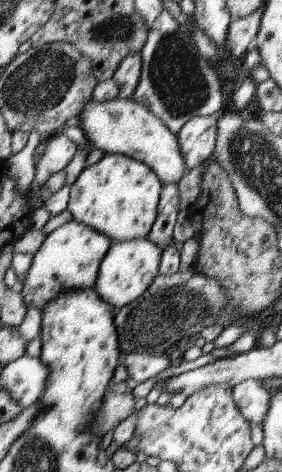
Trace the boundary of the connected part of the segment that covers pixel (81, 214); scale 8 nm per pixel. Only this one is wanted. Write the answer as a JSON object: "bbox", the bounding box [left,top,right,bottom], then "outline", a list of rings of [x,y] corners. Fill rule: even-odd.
{"bbox":[67,155,161,243],"outline":[[[103,155],[101,161],[85,167],[73,181],[67,211],[73,221],[103,233],[111,243],[141,241],[155,223],[161,185],[159,177],[145,163],[125,155]]]}

